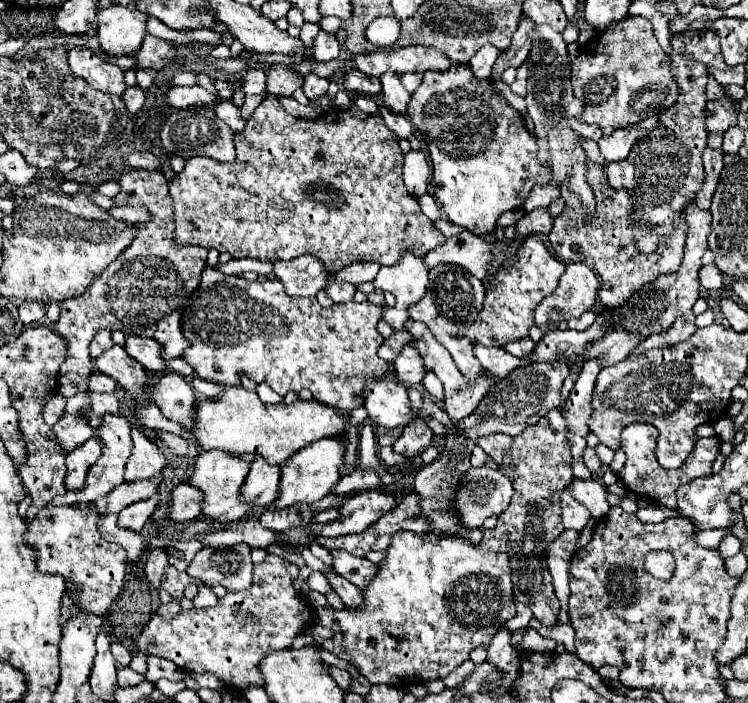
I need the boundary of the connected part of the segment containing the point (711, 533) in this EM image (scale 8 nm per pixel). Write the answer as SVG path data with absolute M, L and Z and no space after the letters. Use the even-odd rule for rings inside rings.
M696 526L696 540L700 546L704 548L710 548L710 550L718 550L720 542L732 534L732 528L710 528L710 530L700 530Z

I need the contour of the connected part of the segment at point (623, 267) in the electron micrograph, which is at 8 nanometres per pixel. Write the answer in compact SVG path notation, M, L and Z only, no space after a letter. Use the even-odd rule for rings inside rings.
M588 160L588 184L592 184L596 194L596 212L592 218L582 216L582 208L578 196L568 190L568 184L562 184L562 198L566 200L564 212L554 220L554 226L548 234L556 254L562 262L584 262L590 264L596 274L600 276L600 302L606 308L620 308L624 306L640 288L654 282L662 274L672 274L680 268L682 252L684 252L684 218L676 218L676 234L668 236L660 246L660 252L642 256L634 248L632 238L632 222L628 220L628 208L632 202L628 200L626 192L616 192L608 186L606 174L596 162Z

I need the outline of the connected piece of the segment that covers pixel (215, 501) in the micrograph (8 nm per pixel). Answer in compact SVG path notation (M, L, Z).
M200 452L194 462L194 474L190 478L190 484L200 488L204 492L204 504L202 504L202 516L220 520L220 522L238 522L242 520L248 512L254 510L252 502L244 502L240 498L242 484L248 476L250 462L238 458L238 456L228 456L228 452Z

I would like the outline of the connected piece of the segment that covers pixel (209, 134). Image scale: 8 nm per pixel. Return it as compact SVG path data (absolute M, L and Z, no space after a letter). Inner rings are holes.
M190 108L190 110L178 110L170 114L166 124L160 132L162 146L184 160L194 156L208 156L218 162L232 162L236 160L236 148L234 148L234 132L214 114L212 108Z

